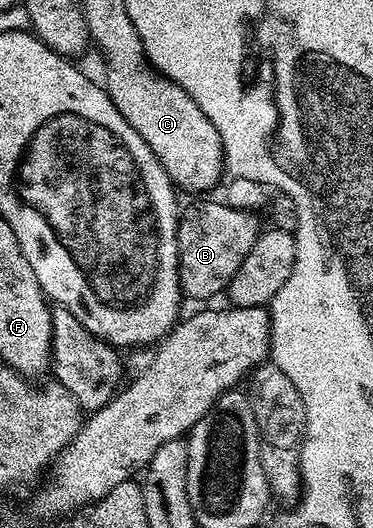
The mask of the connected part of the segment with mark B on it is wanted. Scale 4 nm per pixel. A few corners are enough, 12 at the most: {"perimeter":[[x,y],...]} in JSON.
{"perimeter":[[199,198],[177,226],[179,287],[226,293],[261,225]]}

